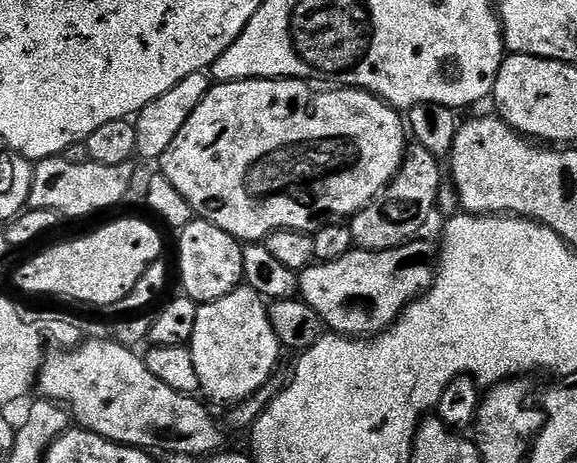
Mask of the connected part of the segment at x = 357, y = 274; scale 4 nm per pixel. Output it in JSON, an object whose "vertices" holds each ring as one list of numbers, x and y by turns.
{"vertices":[[409,241,401,247,385,251,362,251,353,249,329,263,313,263,311,267,299,272,298,295,323,321,329,332,345,337,371,337,391,327,404,308,414,299,419,299,436,282,434,266,434,247,428,243]]}

